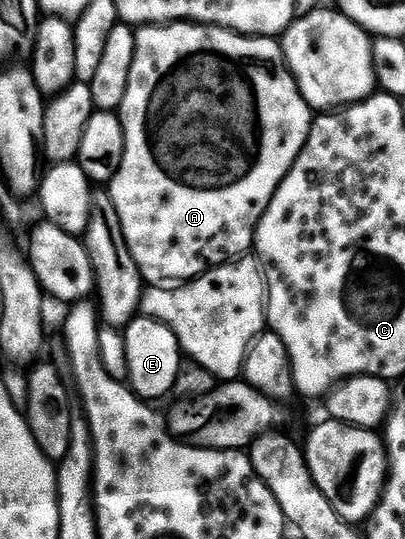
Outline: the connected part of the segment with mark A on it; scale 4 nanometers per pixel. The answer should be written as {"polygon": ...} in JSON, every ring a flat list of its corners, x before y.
{"polygon":[[186,22,169,23,167,25,144,25,136,31,136,48,134,49,134,65,130,69,130,85,126,85,126,97,122,101,120,108,118,108,118,114,120,116,120,124,124,130,124,156,122,157,122,165,118,169,118,173,112,178,110,190,112,200,114,201,114,209,118,209,118,221,122,221,122,233,126,237,130,253,138,265,140,278,148,285,168,285,173,281,191,281,200,275,205,275,207,271,212,270,214,267,221,267,223,263,230,263,247,256,253,250,256,242,256,226,260,223,260,218,266,213,270,201,275,197,280,183,288,176,288,171,295,165,296,158,306,145,314,118,313,108,309,107,308,102,302,97,300,86,296,84,295,77,288,70,287,63,284,62,284,48,275,38,240,35,236,31,227,31,225,27,213,27,211,25]]}

